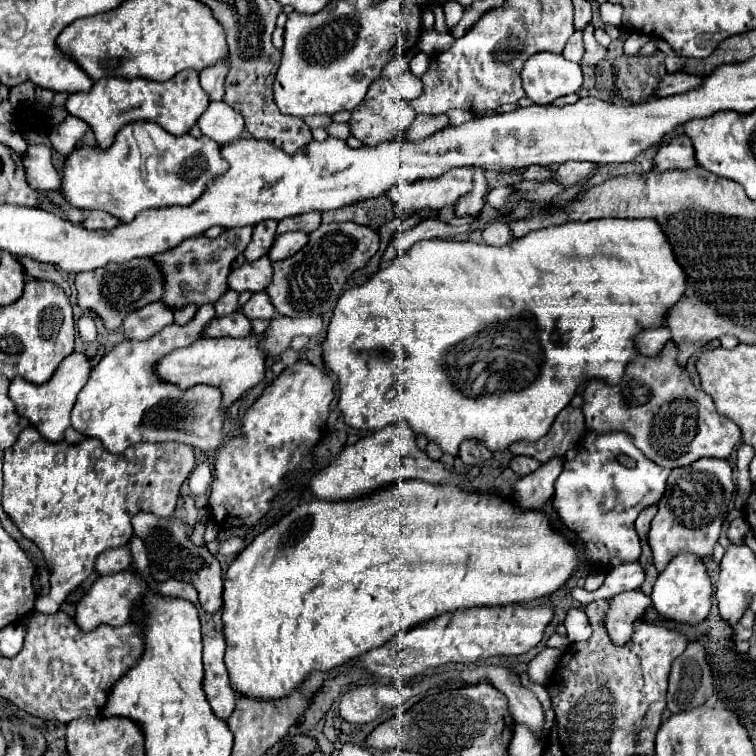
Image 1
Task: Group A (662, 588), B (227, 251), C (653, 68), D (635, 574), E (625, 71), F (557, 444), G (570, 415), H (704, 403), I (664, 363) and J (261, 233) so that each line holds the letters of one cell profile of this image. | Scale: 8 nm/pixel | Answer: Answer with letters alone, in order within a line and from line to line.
A
B
C E
D
F G
H I
J

